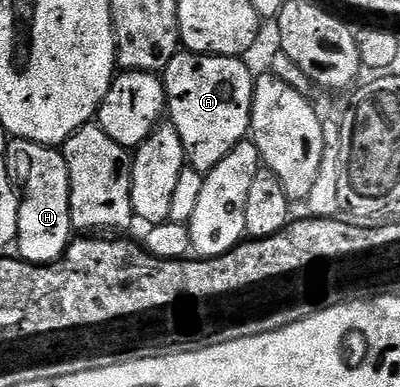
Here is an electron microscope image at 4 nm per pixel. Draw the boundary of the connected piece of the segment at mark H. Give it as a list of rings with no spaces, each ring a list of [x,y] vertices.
[[[43,144],[24,145],[29,159],[29,181],[20,197],[21,213],[17,216],[17,238],[20,259],[29,264],[54,264],[61,259],[75,236],[69,201],[69,171],[64,155],[56,147]]]

